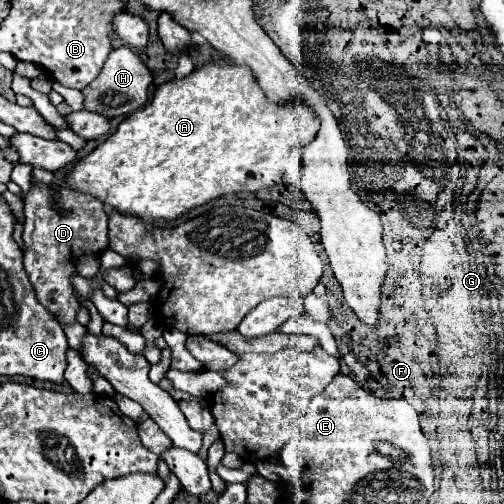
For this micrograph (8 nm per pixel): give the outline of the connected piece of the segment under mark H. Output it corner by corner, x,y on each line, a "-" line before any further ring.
122,46
122,48
116,48
108,56
98,78
88,88
82,90
82,94
86,98
84,106
92,112
102,112
102,116
106,116
106,118
128,116
128,114
140,110
148,102
150,84
152,84
152,74
150,74
148,66
140,60
140,56
132,48

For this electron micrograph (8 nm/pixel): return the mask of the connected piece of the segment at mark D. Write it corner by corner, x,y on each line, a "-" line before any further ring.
30,180
32,188
24,196
24,268
36,290
38,302
44,304
60,324
76,324
80,302
74,296
70,276
76,274
76,262
82,254
102,254
108,250
108,216
98,198
72,188
54,190
52,184

